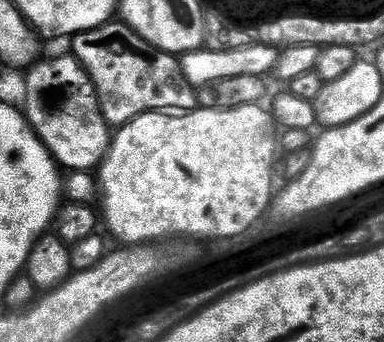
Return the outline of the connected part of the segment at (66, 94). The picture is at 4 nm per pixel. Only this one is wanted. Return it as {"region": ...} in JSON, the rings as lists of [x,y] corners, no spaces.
{"region":[[[74,56],[40,60],[26,71],[25,117],[60,167],[91,172],[107,157],[113,141],[93,80]]]}

